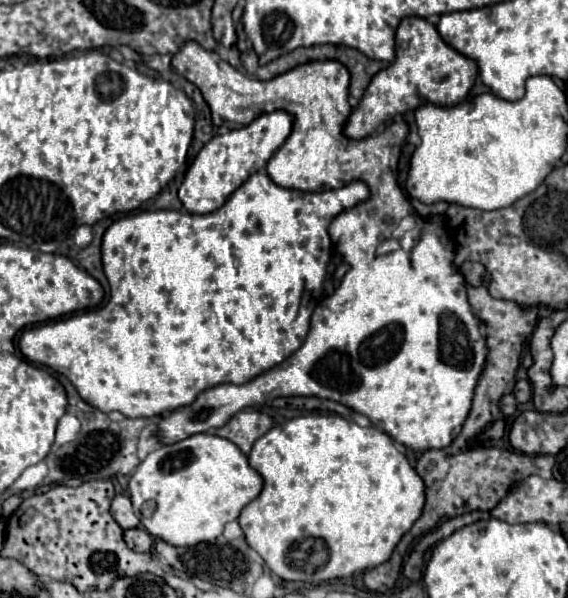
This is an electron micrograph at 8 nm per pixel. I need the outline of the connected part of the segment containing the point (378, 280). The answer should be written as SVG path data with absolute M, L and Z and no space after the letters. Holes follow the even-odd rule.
M187 42L179 54L173 56L173 68L183 74L189 82L193 82L205 102L211 108L211 118L215 126L229 126L230 129L243 128L249 125L258 114L274 110L287 110L293 114L293 132L289 142L285 142L279 152L271 156L267 162L267 172L271 180L283 188L295 188L305 192L319 192L329 188L341 188L351 184L353 180L361 180L369 186L373 202L361 202L351 210L345 210L335 218L329 226L329 236L335 242L337 252L345 258L349 272L343 276L339 288L325 298L311 316L311 330L297 352L293 352L287 360L279 366L263 372L255 380L235 386L235 384L219 384L215 388L205 390L199 398L185 406L173 410L159 422L159 436L165 444L175 444L191 434L207 432L213 428L223 426L233 414L249 406L265 404L265 398L279 398L279 396L317 396L339 402L349 406L351 410L367 416L379 430L387 432L403 446L413 448L414 451L424 452L429 449L447 448L455 436L461 432L461 426L471 410L471 398L475 394L475 382L479 382L479 374L483 372L483 362L487 362L487 344L479 328L479 320L475 318L471 304L467 302L467 286L463 272L453 264L455 250L451 244L451 256L435 258L435 268L413 268L411 260L405 250L389 252L377 256L377 246L387 238L387 230L393 230L393 218L403 218L409 214L409 200L401 192L397 184L397 160L401 154L401 146L409 136L409 126L401 122L393 122L383 132L371 134L365 140L351 140L343 134L345 122L351 114L349 106L349 70L335 60L325 62L307 62L301 64L285 74L279 74L271 80L257 80L241 74L227 62L219 58L217 52L203 50L197 42ZM443 314L455 314L463 326L465 336L457 336L453 340L445 340L439 336L439 320ZM377 324L381 328L389 324L401 324L401 334L393 336L399 346L387 346L391 340L381 340L383 332L379 334Z

